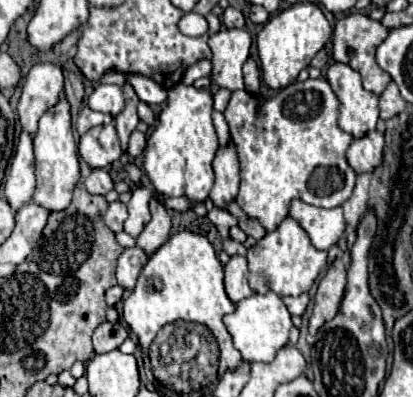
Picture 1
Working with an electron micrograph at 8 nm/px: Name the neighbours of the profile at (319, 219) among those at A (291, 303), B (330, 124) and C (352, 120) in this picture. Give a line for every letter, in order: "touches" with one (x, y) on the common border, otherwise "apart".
A: apart
B: touches (311, 204)
C: apart

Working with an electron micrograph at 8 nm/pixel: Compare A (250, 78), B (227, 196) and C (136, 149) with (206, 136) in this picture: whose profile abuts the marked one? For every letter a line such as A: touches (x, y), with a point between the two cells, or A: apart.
A: apart
B: touches (213, 171)
C: touches (145, 144)

